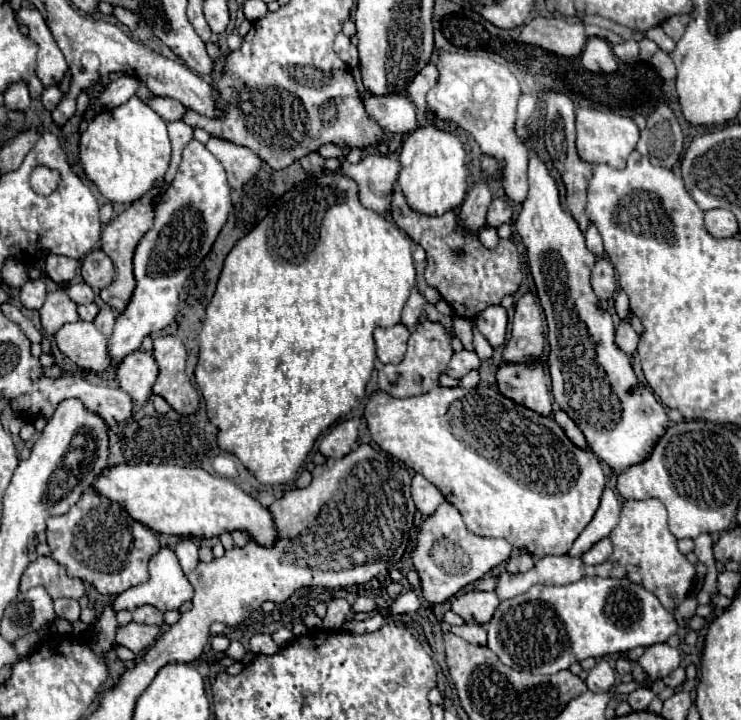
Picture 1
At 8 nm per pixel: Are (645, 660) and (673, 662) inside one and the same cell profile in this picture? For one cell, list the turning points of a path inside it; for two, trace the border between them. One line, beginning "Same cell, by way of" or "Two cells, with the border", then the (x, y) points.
Same cell, by way of (653, 650)

